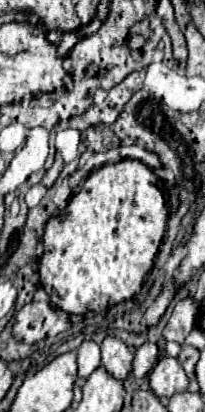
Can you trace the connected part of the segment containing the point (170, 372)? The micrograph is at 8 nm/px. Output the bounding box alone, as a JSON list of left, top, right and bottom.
[150,358,188,396]

